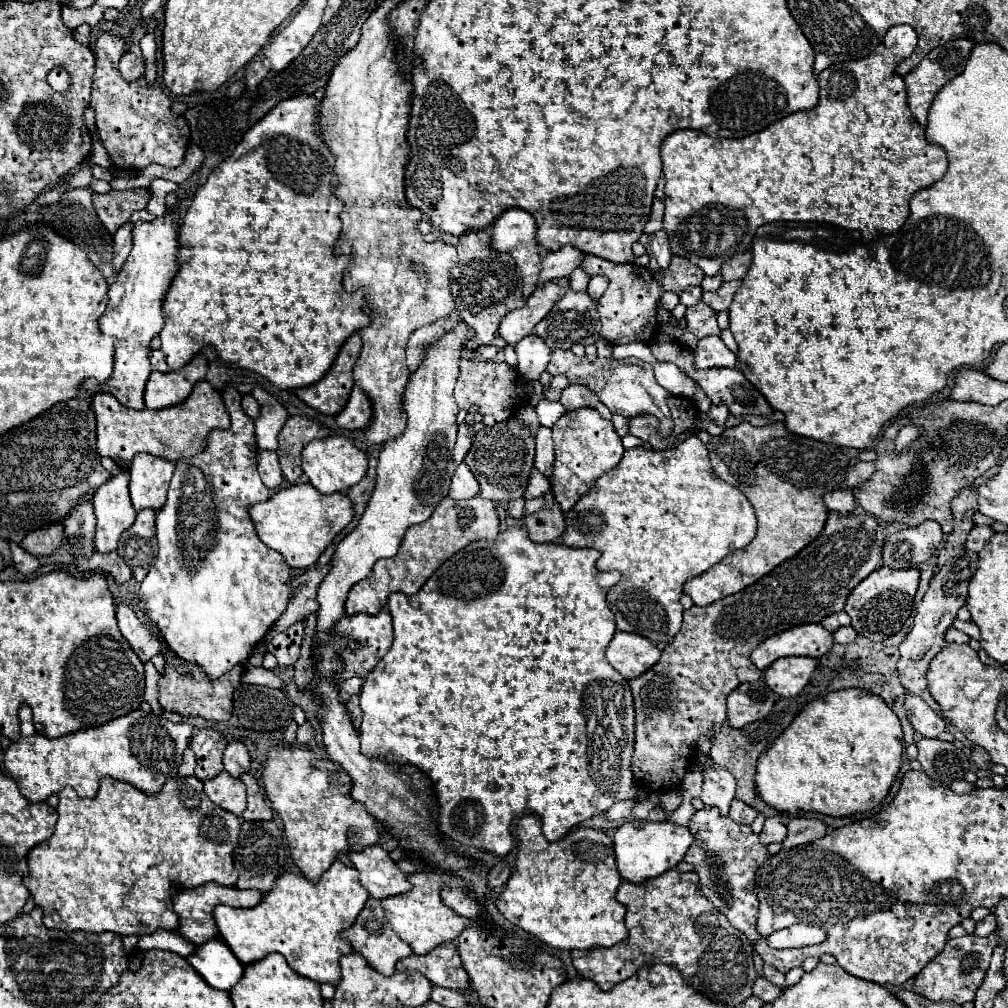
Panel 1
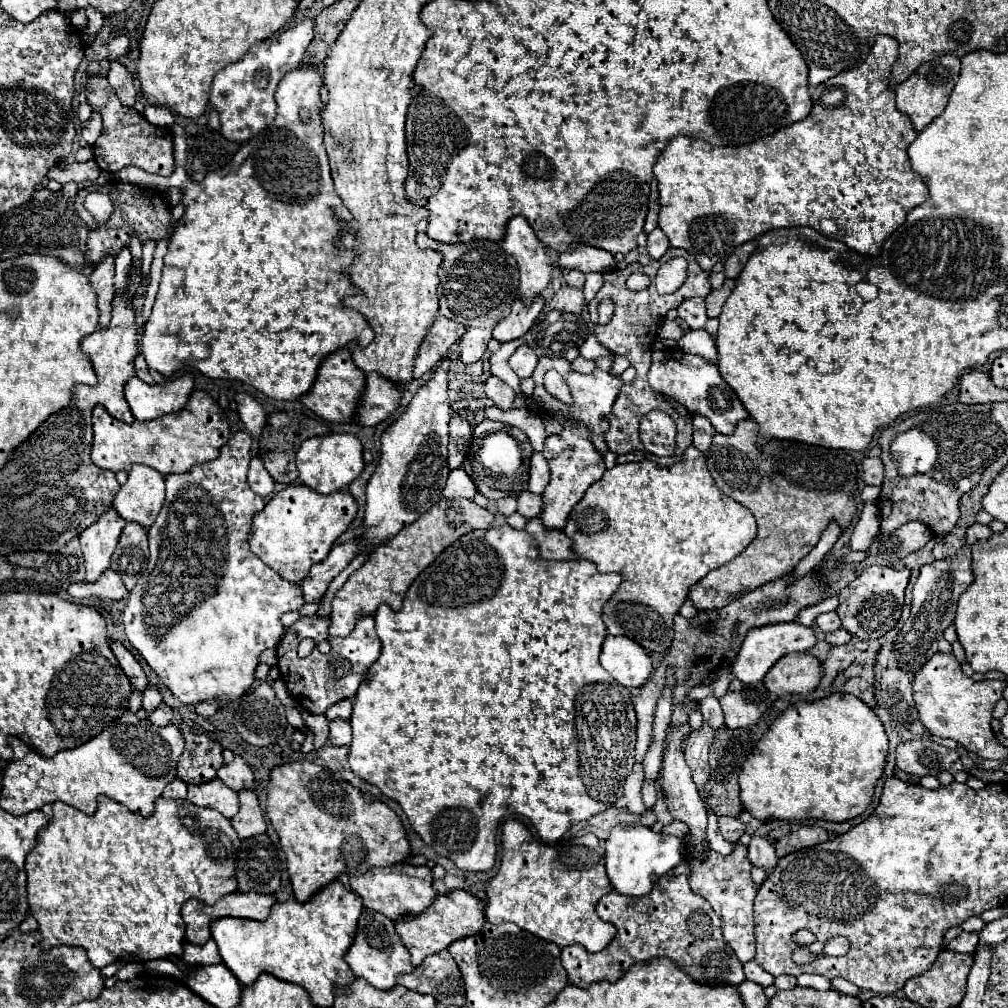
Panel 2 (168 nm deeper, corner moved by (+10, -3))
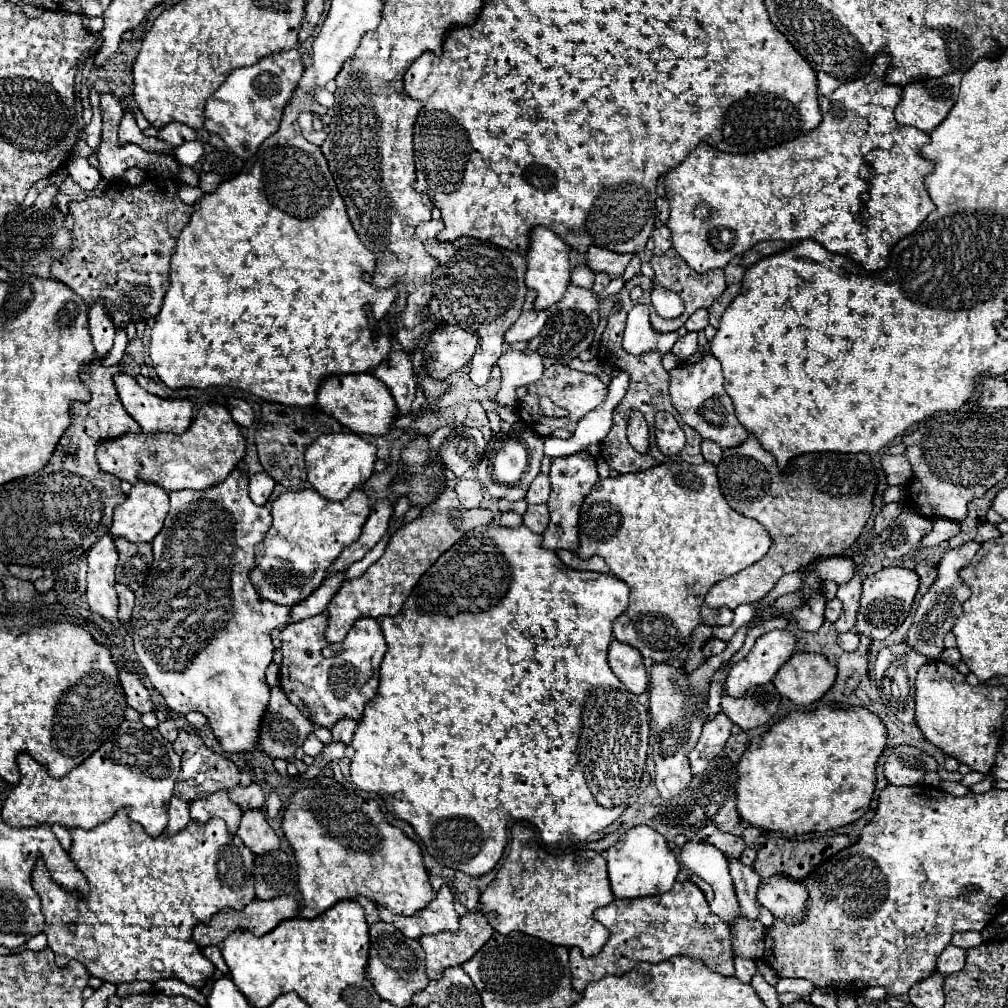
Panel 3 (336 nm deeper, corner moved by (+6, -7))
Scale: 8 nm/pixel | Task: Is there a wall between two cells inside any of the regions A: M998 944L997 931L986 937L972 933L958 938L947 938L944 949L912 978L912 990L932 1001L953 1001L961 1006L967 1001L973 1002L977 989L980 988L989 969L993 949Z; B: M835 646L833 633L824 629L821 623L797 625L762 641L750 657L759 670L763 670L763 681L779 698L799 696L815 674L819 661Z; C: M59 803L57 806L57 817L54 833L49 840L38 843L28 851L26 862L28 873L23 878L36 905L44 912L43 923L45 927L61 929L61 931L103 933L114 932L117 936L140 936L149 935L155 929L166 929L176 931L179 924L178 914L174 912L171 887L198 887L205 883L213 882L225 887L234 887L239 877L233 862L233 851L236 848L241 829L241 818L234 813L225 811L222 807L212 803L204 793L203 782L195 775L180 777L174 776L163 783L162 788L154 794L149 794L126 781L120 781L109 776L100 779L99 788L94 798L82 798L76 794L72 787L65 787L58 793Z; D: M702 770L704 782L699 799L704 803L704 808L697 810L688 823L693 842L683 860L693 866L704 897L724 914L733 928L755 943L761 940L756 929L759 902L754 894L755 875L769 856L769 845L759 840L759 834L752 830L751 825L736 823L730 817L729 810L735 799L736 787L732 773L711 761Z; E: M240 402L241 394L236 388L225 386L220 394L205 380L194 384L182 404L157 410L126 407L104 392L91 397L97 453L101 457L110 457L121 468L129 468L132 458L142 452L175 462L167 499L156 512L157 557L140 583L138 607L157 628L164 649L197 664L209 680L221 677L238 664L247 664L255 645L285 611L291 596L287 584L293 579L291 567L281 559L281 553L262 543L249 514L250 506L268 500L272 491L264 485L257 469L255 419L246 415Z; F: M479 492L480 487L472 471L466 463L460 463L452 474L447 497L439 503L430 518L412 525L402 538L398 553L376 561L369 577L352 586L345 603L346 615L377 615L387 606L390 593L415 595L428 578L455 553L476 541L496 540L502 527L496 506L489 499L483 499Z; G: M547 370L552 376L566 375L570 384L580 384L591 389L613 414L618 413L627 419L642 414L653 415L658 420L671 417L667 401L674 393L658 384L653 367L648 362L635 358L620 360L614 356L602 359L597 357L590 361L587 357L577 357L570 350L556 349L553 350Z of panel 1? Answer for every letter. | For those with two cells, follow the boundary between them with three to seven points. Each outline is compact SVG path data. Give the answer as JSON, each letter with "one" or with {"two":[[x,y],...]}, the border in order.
{"A":"one","B":{"two":[[818,661],[810,656],[792,655],[774,660],[763,670]]},"C":"one","D":{"two":[[704,806],[706,804],[713,805],[723,814],[728,814]]},"E":{"two":[[221,394],[229,425],[215,428],[199,452],[175,462]]},"F":{"two":[[478,495],[467,499],[447,497]]},"G":"one"}

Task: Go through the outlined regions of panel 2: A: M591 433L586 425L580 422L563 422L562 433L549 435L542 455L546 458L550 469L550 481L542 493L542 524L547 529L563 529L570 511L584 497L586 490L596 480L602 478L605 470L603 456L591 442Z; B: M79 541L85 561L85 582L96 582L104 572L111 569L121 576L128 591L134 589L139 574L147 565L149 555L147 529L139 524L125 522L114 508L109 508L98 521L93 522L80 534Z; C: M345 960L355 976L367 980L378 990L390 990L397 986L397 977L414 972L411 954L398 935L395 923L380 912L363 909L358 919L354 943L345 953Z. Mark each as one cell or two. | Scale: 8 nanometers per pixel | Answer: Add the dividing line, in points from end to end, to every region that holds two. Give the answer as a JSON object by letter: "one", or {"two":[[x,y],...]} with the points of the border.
{"A":"one","B":{"two":[[126,522],[111,555],[111,568]]},"C":"one"}

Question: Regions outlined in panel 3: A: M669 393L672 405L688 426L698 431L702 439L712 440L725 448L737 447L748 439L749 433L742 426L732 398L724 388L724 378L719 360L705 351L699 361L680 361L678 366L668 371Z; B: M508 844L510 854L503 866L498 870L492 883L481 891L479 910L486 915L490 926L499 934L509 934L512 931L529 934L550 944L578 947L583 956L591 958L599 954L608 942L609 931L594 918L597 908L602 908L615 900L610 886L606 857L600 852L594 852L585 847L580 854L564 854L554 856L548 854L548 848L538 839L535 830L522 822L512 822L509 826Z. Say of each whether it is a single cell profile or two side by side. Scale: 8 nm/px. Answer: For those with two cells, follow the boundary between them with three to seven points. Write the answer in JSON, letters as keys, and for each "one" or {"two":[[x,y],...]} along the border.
{"A":"one","B":"one"}

